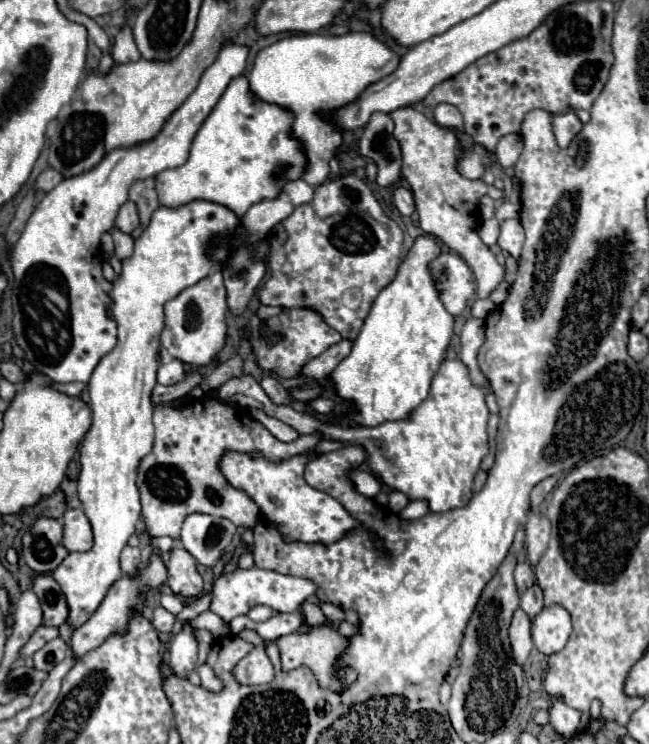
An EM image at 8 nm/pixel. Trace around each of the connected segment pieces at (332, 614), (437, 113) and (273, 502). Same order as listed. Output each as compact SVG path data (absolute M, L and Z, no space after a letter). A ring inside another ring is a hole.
M310 597L310 601L312 601L312 603L318 603L318 605L322 607L324 615L326 615L328 621L330 621L330 627L332 627L332 629L338 629L338 625L344 621L344 611L342 611L340 607L336 607L336 605L322 603L322 601L318 601L316 597Z
M448 103L436 105L434 107L434 119L438 125L450 127L450 129L456 129L458 133L462 133L462 115L454 105L448 105Z
M228 451L220 459L220 473L234 487L244 491L260 509L264 521L280 531L284 541L302 541L302 543L322 543L332 545L340 541L348 531L362 527L336 499L310 487L304 481L306 463L316 459L318 453L294 455L284 461L268 461L262 453L236 453Z

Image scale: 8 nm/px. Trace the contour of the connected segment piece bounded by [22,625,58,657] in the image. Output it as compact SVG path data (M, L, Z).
M40 625L34 635L30 637L30 641L22 647L22 657L32 657L38 649L42 649L48 641L56 639L58 637L58 627L46 627L46 625Z

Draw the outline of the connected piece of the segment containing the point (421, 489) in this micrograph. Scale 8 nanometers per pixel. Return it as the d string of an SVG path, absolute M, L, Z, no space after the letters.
M444 359L432 379L430 395L412 411L408 419L386 421L378 427L344 427L324 425L322 421L298 413L288 405L276 405L262 391L252 375L240 375L228 379L218 389L218 399L238 407L256 407L276 417L298 433L322 431L324 439L340 439L344 443L362 445L368 453L370 469L382 479L384 485L402 491L408 499L428 499L430 511L444 513L456 507L464 507L472 497L472 479L480 469L480 461L488 453L488 407L484 391L470 381L468 367L460 359Z

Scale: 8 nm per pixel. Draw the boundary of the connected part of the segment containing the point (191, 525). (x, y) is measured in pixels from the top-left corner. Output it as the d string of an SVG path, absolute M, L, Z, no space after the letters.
M192 513L182 525L182 545L186 551L206 567L214 567L222 551L232 543L236 535L236 525L228 519Z

